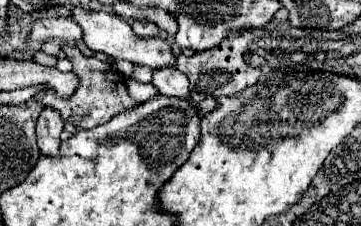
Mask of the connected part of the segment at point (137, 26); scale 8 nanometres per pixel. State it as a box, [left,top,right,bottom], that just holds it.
[133,21,159,37]

